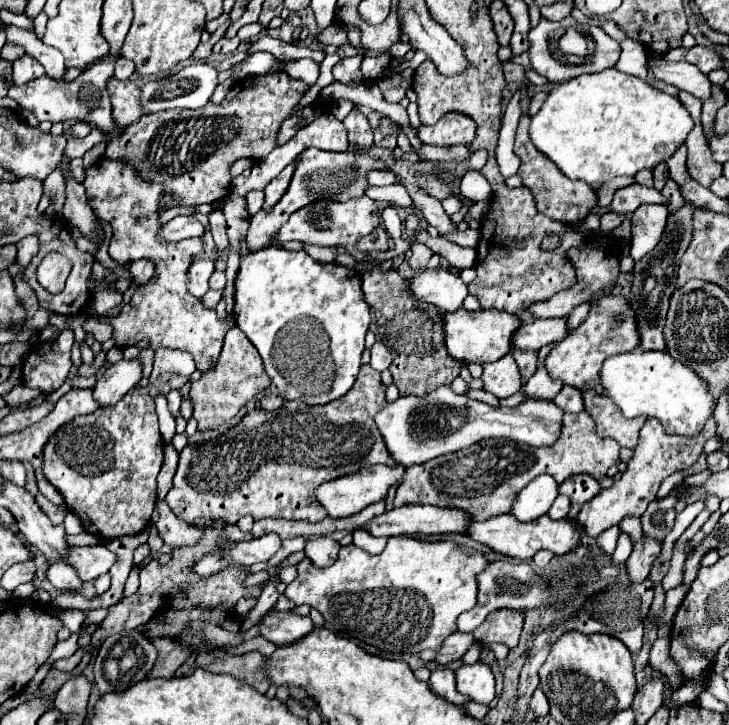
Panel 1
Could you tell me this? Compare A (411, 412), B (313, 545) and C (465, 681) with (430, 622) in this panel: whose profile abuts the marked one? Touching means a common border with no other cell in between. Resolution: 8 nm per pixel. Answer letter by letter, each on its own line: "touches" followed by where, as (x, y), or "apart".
A: apart
B: touches (324, 566)
C: apart

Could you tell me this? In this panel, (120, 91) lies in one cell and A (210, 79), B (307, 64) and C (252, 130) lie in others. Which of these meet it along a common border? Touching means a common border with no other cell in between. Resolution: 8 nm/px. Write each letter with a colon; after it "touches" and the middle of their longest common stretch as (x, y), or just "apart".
A: touches (140, 100)
B: apart
C: touches (134, 122)

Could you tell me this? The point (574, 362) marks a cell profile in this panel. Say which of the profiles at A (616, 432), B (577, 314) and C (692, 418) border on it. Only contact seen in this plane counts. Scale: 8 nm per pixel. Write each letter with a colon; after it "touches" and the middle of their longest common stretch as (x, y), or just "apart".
A: touches (594, 390)
B: touches (584, 320)
C: touches (605, 361)

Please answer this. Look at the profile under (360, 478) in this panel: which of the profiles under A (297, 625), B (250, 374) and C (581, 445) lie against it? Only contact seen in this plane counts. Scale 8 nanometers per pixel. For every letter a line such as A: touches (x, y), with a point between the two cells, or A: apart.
A: apart
B: apart
C: touches (401, 477)

